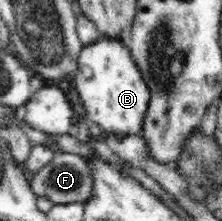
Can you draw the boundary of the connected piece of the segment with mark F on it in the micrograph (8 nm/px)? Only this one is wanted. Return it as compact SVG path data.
M56 153L28 179L37 197L46 196L54 204L86 202L93 183L86 159L74 153Z

